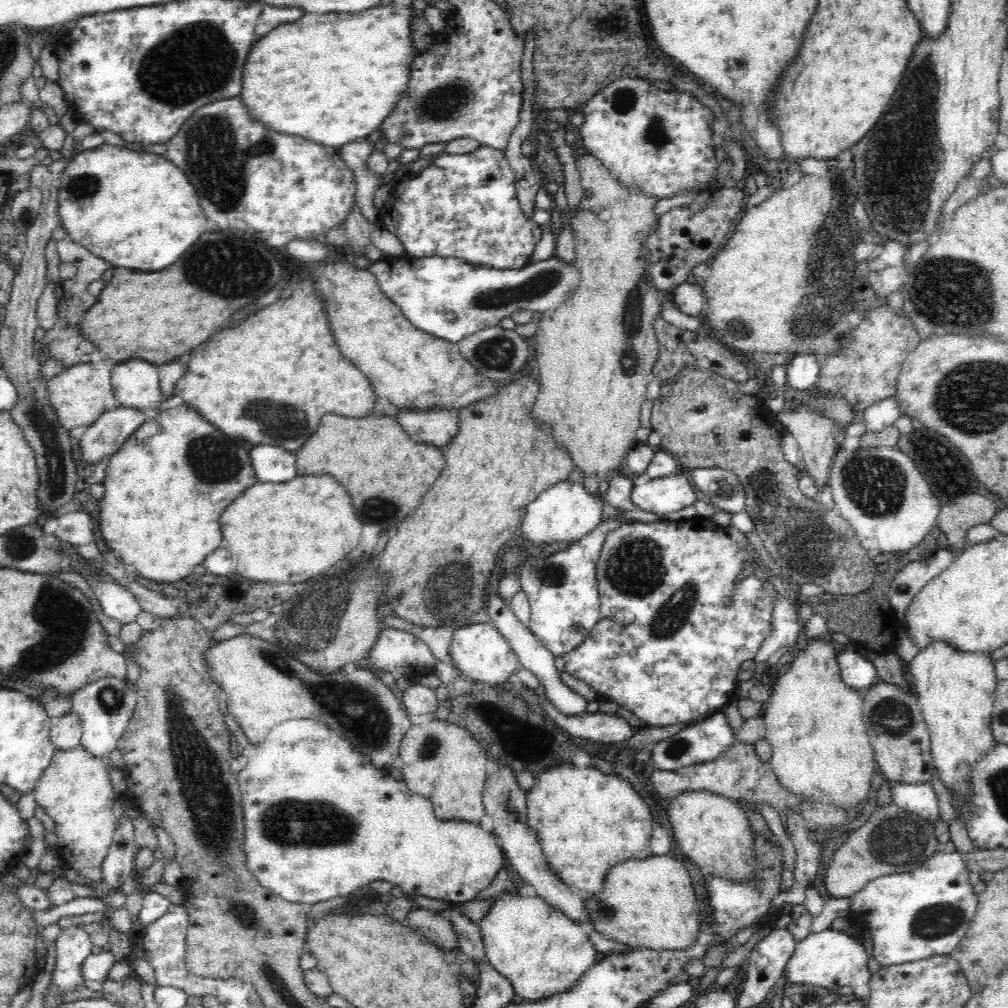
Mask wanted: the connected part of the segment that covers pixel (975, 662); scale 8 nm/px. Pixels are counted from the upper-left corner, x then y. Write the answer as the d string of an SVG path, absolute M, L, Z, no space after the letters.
M944 641L930 642L909 663L910 674L913 679L915 697L921 706L921 711L926 721L930 737L930 752L934 761L934 772L938 780L944 785L951 796L956 816L965 826L967 819L974 816L974 802L970 800L970 770L987 752L996 744L991 729L991 714L995 705L995 690L997 686L994 674L994 662L990 653L970 653L958 651L954 646Z

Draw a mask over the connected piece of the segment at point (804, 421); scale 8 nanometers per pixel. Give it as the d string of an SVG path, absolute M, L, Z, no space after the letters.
M804 404L798 409L790 412L781 411L777 413L776 418L788 426L789 431L797 440L801 458L804 458L804 466L808 470L808 476L812 476L817 486L824 486L824 480L828 478L830 464L833 463L834 453L838 446L840 425L834 424L834 421L817 410L811 408L811 404Z

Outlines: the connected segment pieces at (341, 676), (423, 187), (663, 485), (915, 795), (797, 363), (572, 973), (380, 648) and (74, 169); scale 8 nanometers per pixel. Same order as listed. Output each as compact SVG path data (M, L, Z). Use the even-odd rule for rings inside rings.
M245 633L208 646L205 660L206 666L209 666L210 679L221 688L221 694L227 700L229 714L234 716L246 738L253 744L264 742L269 730L282 722L309 718L323 722L327 728L351 742L351 746L361 750L376 768L388 770L398 758L402 739L412 725L408 720L409 715L400 706L401 699L396 700L396 692L392 694L392 690L366 668L356 668L352 672L338 670L337 673L314 673L314 670L308 669L277 644Z
M480 146L468 154L442 152L414 176L393 185L388 205L379 209L378 224L396 235L412 258L440 255L442 258L459 258L496 270L522 268L540 240L541 229L521 209L515 182L514 171L505 153L494 147Z
M684 476L650 479L642 486L633 486L631 501L646 512L668 515L690 506L696 500L692 484Z
M902 783L891 785L893 803L903 811L914 814L935 826L939 820L938 799L930 783Z
M796 353L791 356L786 368L787 381L790 387L799 390L809 390L819 379L819 363L816 355Z
M503 892L495 898L489 911L478 922L483 937L483 946L488 963L507 978L514 989L525 1001L538 1002L552 995L570 991L579 978L597 961L600 956L594 950L588 936L580 925L572 922L566 914L548 905L536 896L522 897L520 894Z
M383 627L362 664L380 674L391 672L408 676L413 684L422 676L432 674L436 662L429 646L411 632Z
M107 143L76 154L64 170L58 202L57 214L71 240L106 262L142 272L158 272L174 264L206 232L208 222L194 186L166 156L124 150Z

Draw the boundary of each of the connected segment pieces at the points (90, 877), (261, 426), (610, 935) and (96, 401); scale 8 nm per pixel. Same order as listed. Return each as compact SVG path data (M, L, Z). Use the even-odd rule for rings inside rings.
M81 744L72 746L70 750L58 748L32 793L37 806L56 824L61 857L88 882L100 882L100 864L103 864L109 852L116 831L112 815L112 804L116 796L108 778L106 759L93 756Z
M310 279L300 280L300 284L294 284L289 298L252 314L238 328L214 334L212 340L190 358L186 372L174 386L174 395L180 396L183 404L197 410L228 438L244 442L248 450L258 444L272 444L294 452L314 434L322 414L342 414L346 418L370 414L377 400L370 382L361 370L342 358L330 334L330 326L326 326L326 314L322 314L324 310L318 304L322 304L321 296Z
M670 854L652 855L646 860L628 860L624 864L614 866L606 875L606 882L600 894L589 895L585 899L585 910L596 932L604 938L612 939L628 946L649 950L688 950L698 942L698 933L704 918L699 918L697 912L696 893L689 870L682 860Z
M97 358L88 363L63 368L60 374L47 380L51 406L64 428L70 431L77 426L89 427L105 412L119 405L110 381L113 366L113 362L109 359Z

